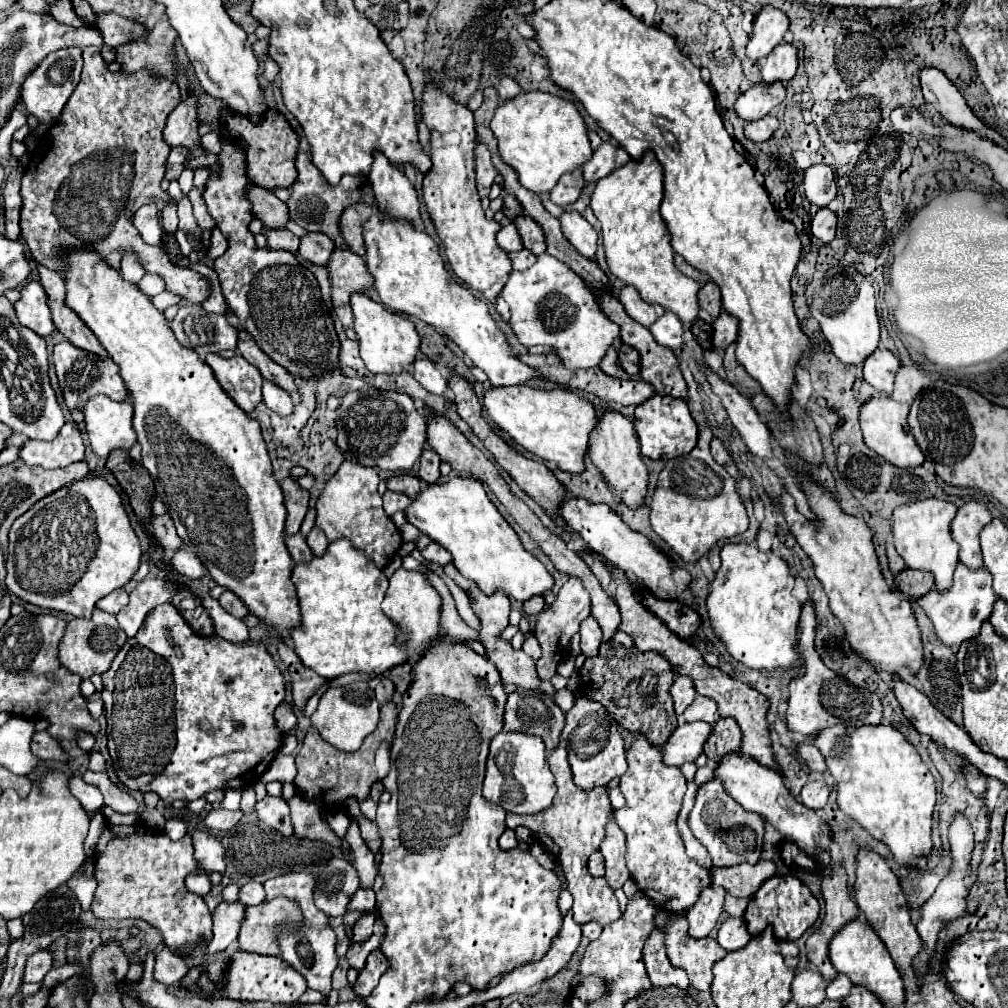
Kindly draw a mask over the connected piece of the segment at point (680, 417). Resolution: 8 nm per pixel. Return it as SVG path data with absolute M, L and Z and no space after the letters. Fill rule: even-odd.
M654 395L642 405L638 405L634 413L634 427L640 439L642 455L650 459L672 459L690 453L698 439L698 425L690 415L688 403L670 395Z

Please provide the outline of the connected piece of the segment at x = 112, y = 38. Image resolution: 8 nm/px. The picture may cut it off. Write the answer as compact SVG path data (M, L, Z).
M98 13L96 15L96 27L104 37L104 43L110 47L120 47L124 43L132 43L132 41L140 41L146 35L144 25L126 19L118 13Z

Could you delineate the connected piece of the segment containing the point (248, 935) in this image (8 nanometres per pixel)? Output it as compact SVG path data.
M276 897L270 903L258 907L246 907L246 919L240 929L240 949L258 955L280 955L278 931L290 927L296 931L304 925L300 907L284 897Z

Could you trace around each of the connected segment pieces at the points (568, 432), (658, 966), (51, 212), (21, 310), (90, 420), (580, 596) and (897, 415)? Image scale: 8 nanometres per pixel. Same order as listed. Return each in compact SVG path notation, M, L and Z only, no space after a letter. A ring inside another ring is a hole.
M528 385L488 389L484 397L488 415L500 425L518 445L554 463L558 469L578 475L586 469L584 457L590 447L590 433L598 427L598 413L594 405L580 393L568 389L532 389Z
M654 929L650 933L650 937L646 939L646 945L644 945L644 965L646 965L646 971L650 975L650 981L654 987L672 987L676 985L678 989L686 991L688 989L688 979L686 979L686 971L678 971L676 967L672 967L672 963L666 959L666 949L662 947L662 933L658 929Z
M86 47L82 57L82 79L64 105L58 121L40 139L22 179L22 239L26 241L36 263L56 271L62 269L60 257L64 247L86 247L98 251L104 257L116 249L122 253L132 249L138 253L140 263L148 273L158 273L164 277L168 291L182 295L192 303L204 303L210 297L210 281L194 269L172 265L160 247L142 243L142 239L138 239L136 227L132 225L134 209L146 203L164 203L170 198L160 187L166 171L166 159L172 149L166 145L162 129L166 127L168 113L180 103L178 85L146 69L132 75L124 75L122 71L112 73L108 71L108 65L96 47Z
M26 283L22 287L20 301L14 303L14 309L16 309L18 321L28 329L32 329L34 333L46 337L56 331L56 325L48 309L48 295L42 283Z
M100 393L84 403L82 413L88 439L96 455L108 457L110 451L128 451L136 443L130 401L112 401Z
M568 579L566 585L558 591L554 603L548 605L536 619L536 637L542 647L542 657L536 663L536 671L538 671L540 679L550 681L556 675L556 667L558 667L566 647L570 645L572 635L578 633L580 623L588 615L590 615L590 595L586 595L586 591L582 591L582 583L578 583L578 579Z
M884 395L870 399L860 411L860 427L864 433L866 445L898 469L918 467L924 463L924 453L920 451L920 447L908 427L908 411L910 411L910 405L898 403Z

